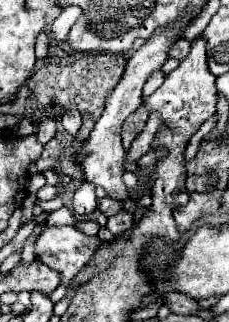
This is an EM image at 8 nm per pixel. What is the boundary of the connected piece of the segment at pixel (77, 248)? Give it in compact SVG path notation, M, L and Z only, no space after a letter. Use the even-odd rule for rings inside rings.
M71 225L45 229L35 243L35 251L45 265L61 273L61 283L51 295L51 301L57 303L67 293L71 279L83 269L99 245L99 237L89 237Z

